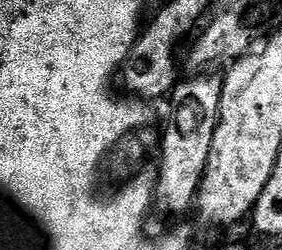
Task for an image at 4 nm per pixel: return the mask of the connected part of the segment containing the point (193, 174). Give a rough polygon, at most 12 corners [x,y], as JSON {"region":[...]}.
{"region":[[182,78],[161,139],[155,207],[194,206],[217,128],[222,80]]}

